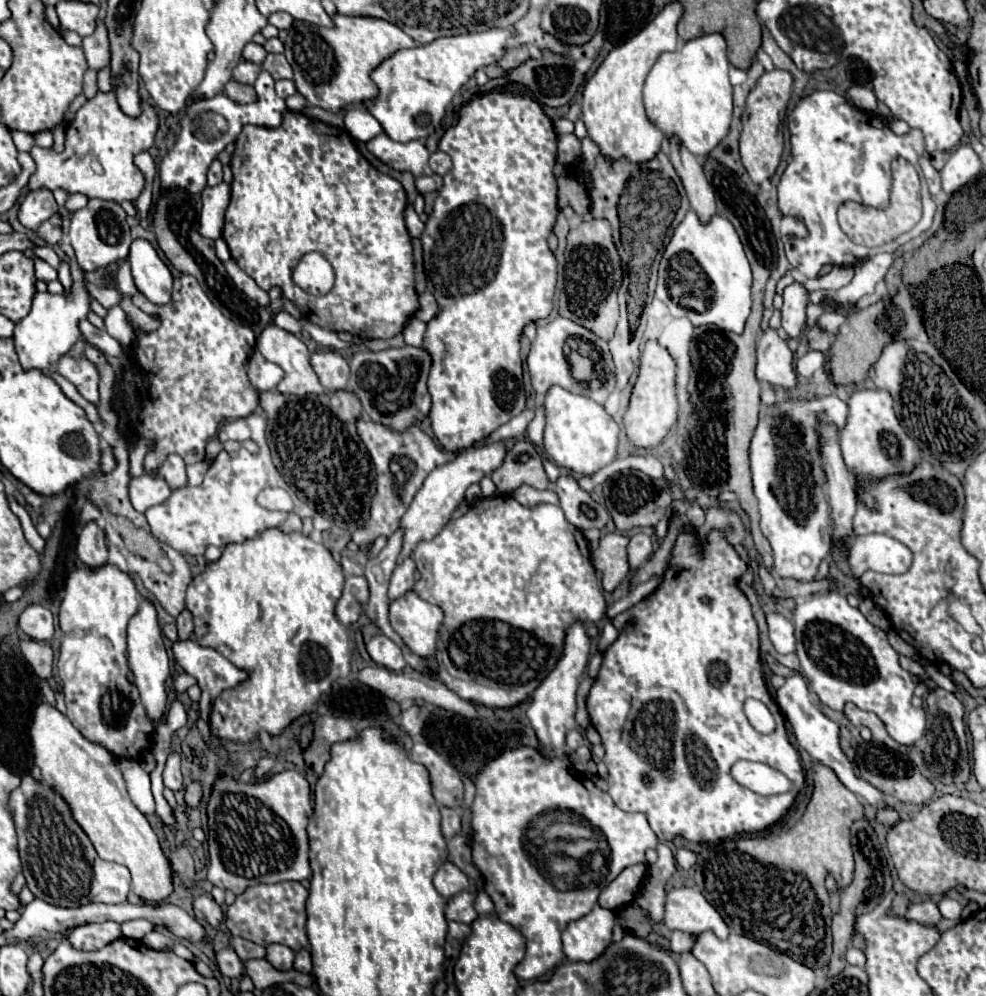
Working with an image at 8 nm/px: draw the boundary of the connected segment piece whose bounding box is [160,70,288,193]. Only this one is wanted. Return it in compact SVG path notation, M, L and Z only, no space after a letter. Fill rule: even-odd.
M260 71L254 83L258 99L252 105L238 105L228 95L220 93L212 99L196 99L184 111L180 133L174 145L168 149L162 165L160 165L160 179L162 187L186 187L192 193L200 193L206 187L206 171L210 163L218 157L218 153L238 137L242 125L262 125L262 127L278 127L282 121L282 113L288 109L284 99L280 99L274 91L274 79L268 71ZM202 135L202 137L200 137Z

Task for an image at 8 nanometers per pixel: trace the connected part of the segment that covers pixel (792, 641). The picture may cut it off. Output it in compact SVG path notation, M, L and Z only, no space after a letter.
M772 611L766 615L768 629L770 629L770 641L776 647L778 653L794 653L796 651L796 637L794 637L794 625L788 621L782 613Z

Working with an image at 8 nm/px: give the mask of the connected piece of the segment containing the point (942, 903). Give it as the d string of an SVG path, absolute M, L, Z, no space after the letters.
M944 895L944 897L938 901L938 909L940 909L942 917L946 917L946 919L958 919L958 917L960 917L960 911L962 911L962 905L960 905L956 899Z

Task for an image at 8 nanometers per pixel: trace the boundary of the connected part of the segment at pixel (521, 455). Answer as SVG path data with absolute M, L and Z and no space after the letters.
M522 439L516 441L512 449L508 449L504 463L492 473L492 481L498 487L498 491L504 493L504 495L516 491L520 485L532 485L536 489L548 489L548 483L550 483L546 473L544 473L544 467L542 467L540 453L536 451L536 447L530 441L522 441Z

